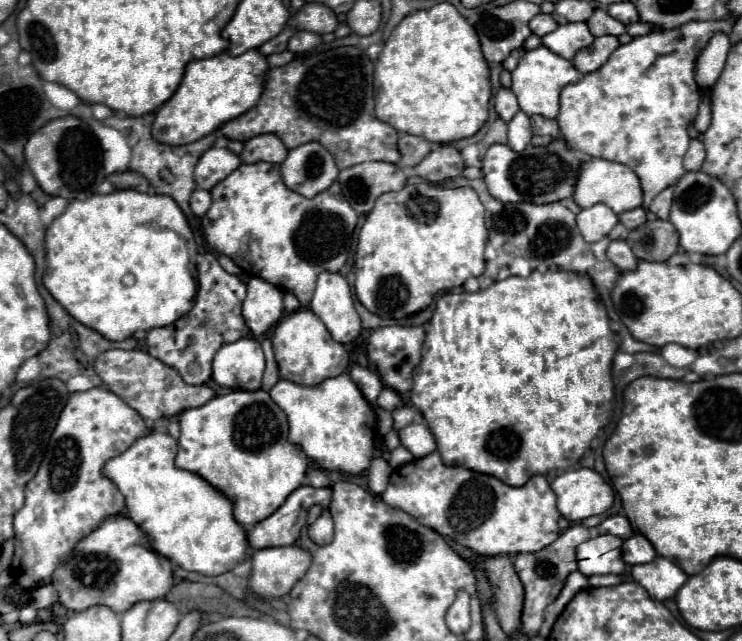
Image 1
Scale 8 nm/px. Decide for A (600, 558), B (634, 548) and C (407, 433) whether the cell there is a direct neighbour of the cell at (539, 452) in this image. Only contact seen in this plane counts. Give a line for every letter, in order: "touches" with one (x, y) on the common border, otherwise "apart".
A: apart
B: apart
C: touches (432, 433)

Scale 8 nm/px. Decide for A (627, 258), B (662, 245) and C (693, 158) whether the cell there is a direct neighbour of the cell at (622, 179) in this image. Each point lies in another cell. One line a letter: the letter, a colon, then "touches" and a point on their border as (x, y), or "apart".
A: apart
B: apart
C: apart

